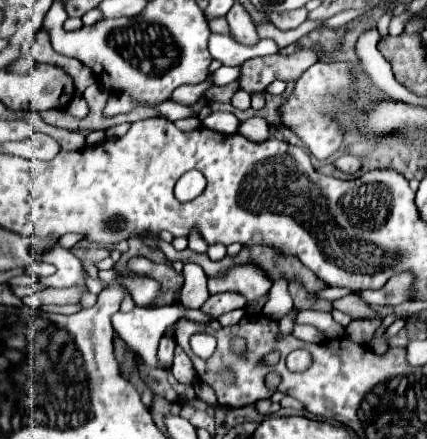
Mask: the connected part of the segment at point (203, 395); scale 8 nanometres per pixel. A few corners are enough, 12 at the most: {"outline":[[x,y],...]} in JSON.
{"outline":[[196,383],[196,395],[200,401],[216,405],[214,389],[210,385]]}

